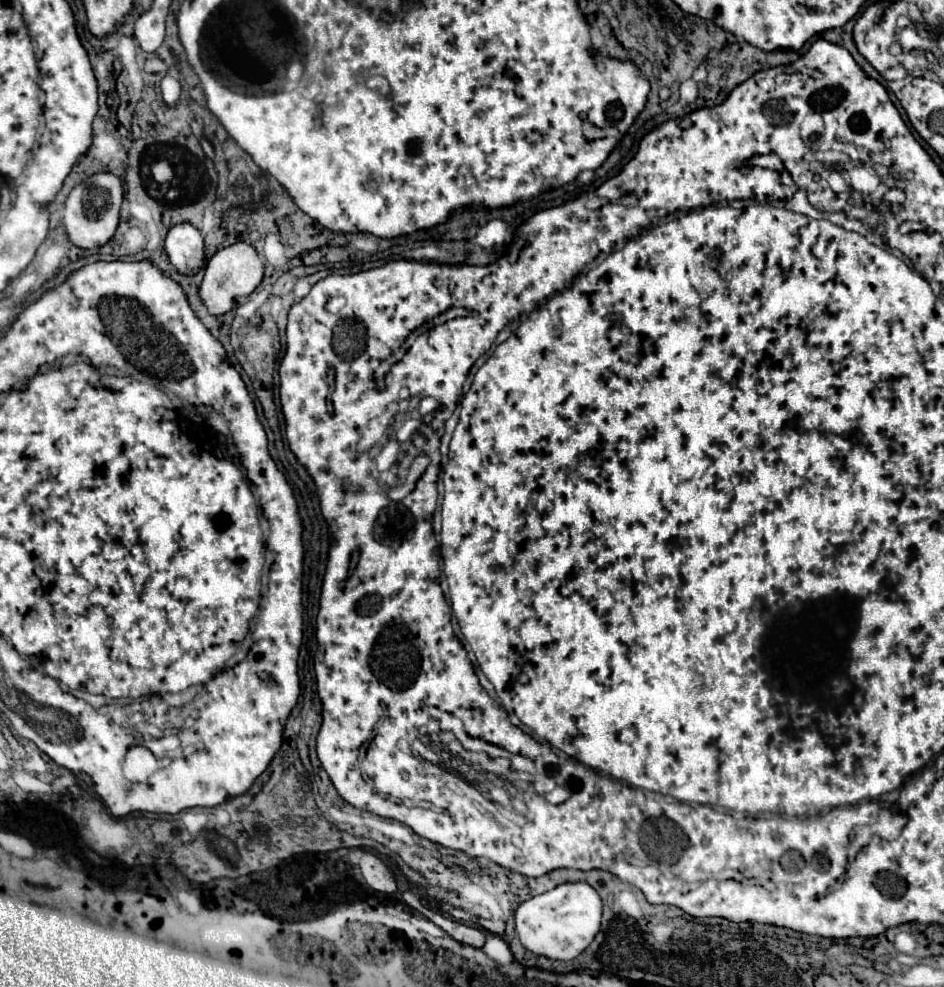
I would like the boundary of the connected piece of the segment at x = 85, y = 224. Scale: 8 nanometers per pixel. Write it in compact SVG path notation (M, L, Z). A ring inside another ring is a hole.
M97 172L77 184L65 202L63 224L69 240L79 248L97 248L109 242L119 224L119 208L123 202L123 180L111 172Z

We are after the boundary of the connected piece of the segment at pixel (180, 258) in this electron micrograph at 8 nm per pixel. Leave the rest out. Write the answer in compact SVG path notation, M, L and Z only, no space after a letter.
M189 222L173 226L165 238L165 252L171 264L183 274L195 274L203 262L203 234Z

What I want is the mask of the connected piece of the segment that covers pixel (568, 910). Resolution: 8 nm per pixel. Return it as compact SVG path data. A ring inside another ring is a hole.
M567 882L523 902L515 912L515 932L521 944L551 960L577 958L595 938L601 924L601 898L587 882Z

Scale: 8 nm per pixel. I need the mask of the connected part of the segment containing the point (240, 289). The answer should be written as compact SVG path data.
M235 242L231 246L221 248L209 262L205 268L205 276L199 288L199 296L203 300L203 304L207 306L209 314L221 316L225 312L229 312L239 296L249 296L261 282L263 278L263 262L259 258L259 254L255 252L255 248L247 242Z

